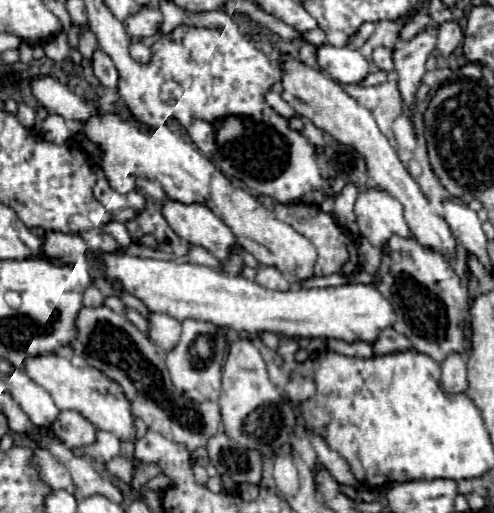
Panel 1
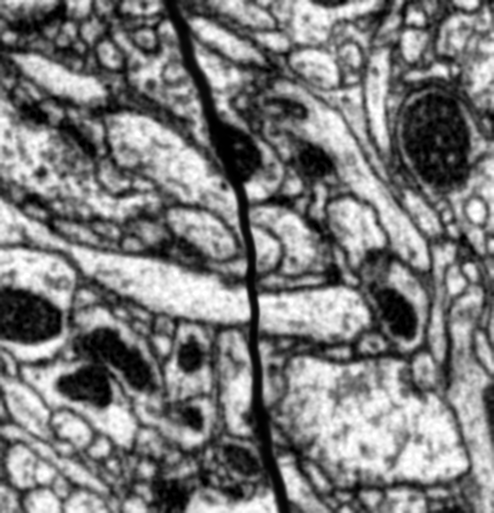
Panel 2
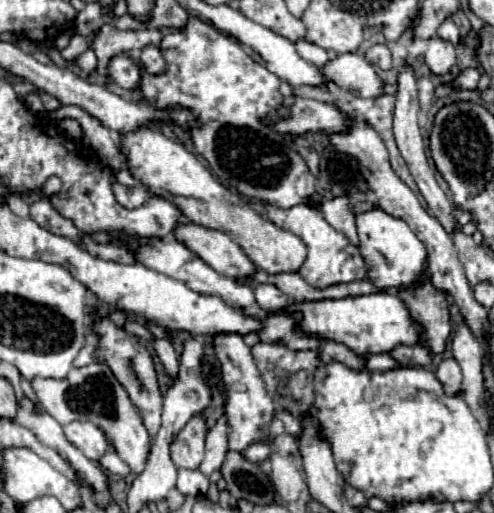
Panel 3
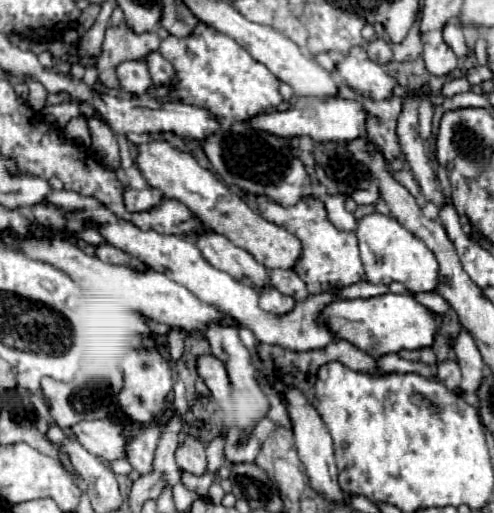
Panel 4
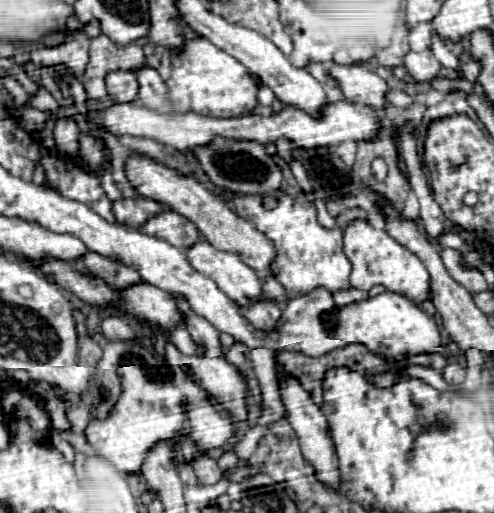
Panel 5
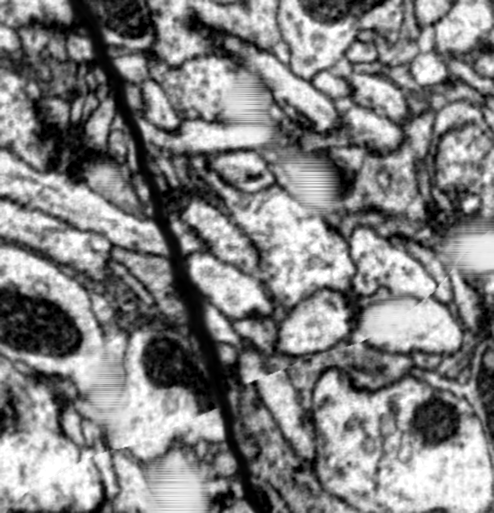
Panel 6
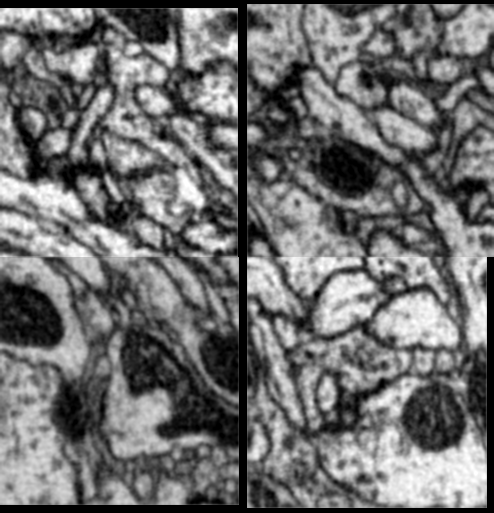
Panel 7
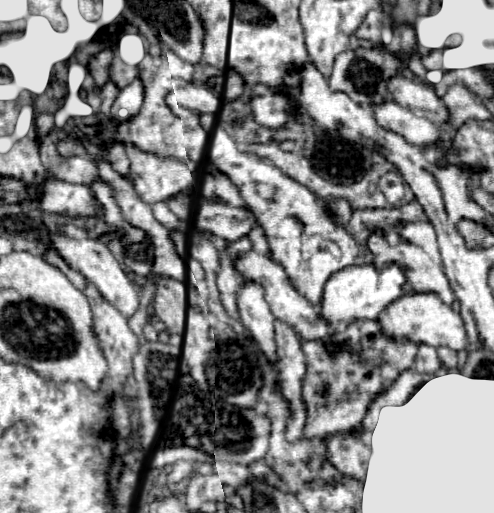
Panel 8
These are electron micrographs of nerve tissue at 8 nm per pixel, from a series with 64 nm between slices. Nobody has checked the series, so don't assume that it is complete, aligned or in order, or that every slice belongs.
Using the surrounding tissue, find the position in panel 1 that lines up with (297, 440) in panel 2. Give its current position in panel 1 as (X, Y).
(330, 438)

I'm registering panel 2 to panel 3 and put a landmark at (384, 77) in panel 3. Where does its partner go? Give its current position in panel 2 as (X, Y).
(355, 69)

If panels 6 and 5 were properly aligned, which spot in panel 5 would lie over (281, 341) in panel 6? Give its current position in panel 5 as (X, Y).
(286, 336)

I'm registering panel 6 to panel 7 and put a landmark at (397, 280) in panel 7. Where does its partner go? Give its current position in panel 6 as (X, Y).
(391, 292)

